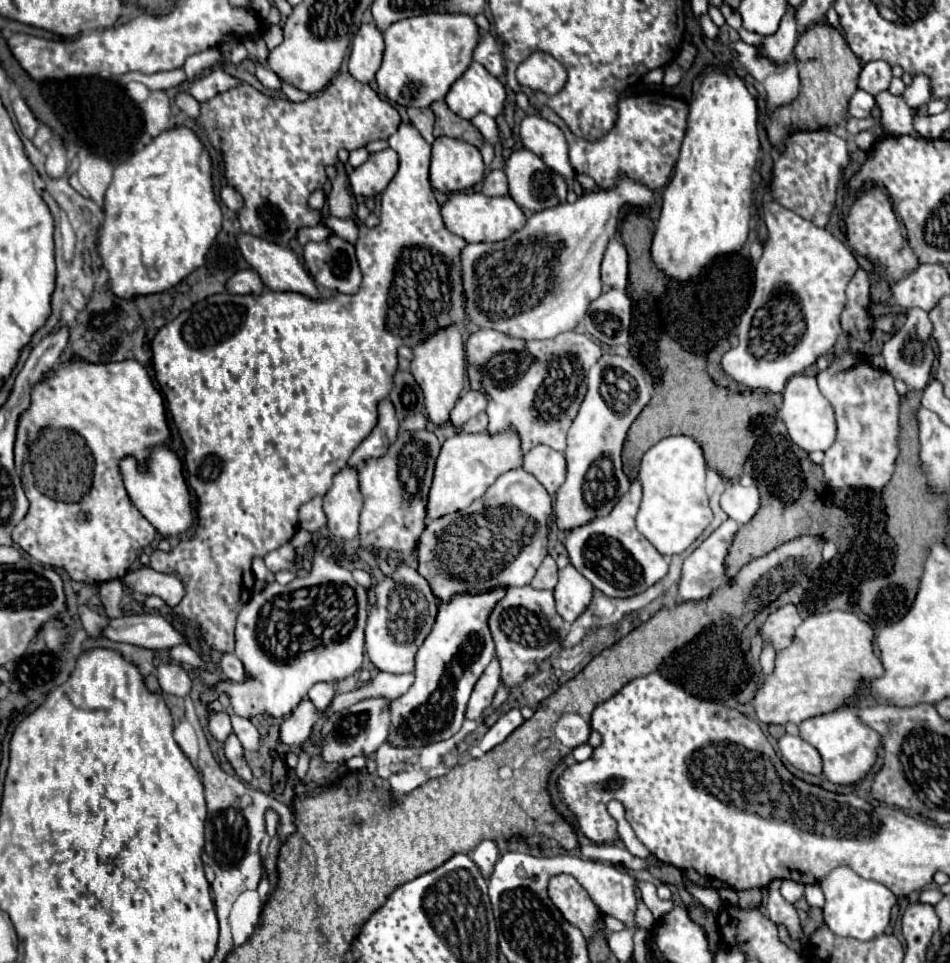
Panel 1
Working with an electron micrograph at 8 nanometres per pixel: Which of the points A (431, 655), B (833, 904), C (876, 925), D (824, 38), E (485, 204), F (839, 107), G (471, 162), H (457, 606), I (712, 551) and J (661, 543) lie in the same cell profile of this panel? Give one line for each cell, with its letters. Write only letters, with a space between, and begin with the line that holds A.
A H
B C
D F
E
G
I
J

